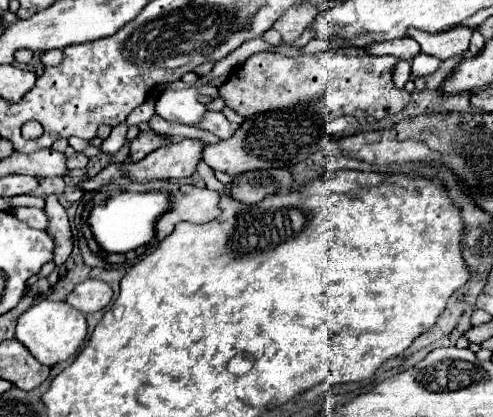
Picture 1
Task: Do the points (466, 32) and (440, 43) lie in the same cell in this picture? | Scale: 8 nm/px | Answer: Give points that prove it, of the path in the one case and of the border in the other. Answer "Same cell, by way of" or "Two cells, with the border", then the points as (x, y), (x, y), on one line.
Same cell, by way of (452, 35)

